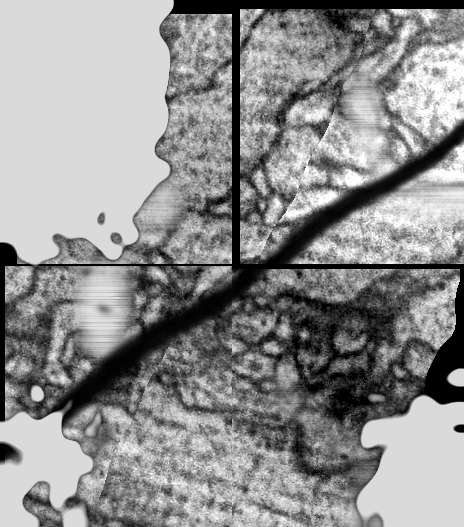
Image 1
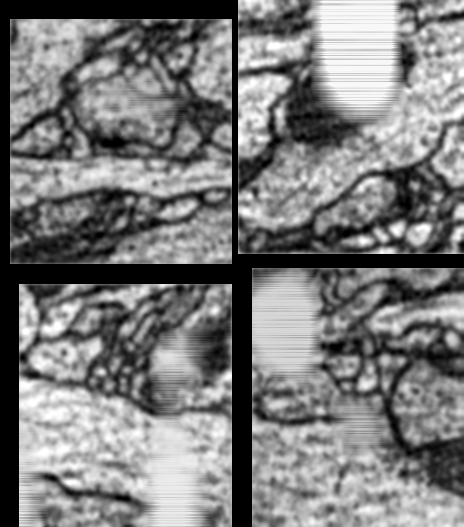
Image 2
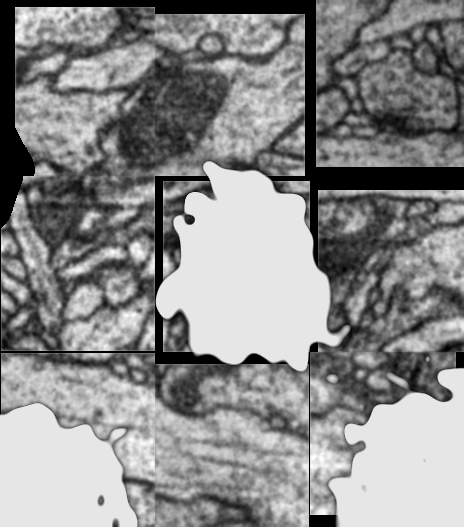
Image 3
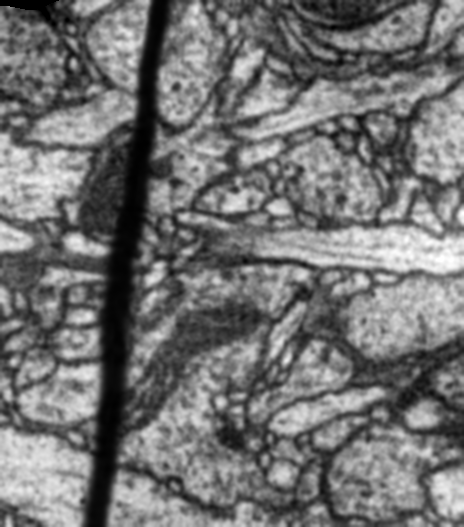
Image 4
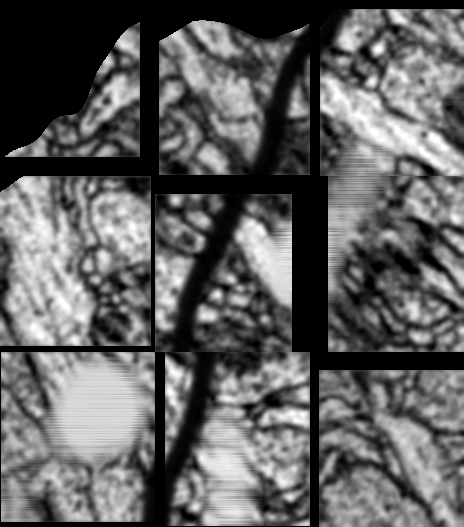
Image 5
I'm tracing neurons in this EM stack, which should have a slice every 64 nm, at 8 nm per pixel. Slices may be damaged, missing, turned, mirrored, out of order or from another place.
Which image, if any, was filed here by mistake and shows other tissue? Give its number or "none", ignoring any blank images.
none

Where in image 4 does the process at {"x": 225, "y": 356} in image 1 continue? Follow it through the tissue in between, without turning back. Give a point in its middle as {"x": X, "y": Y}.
{"x": 283, "y": 449}

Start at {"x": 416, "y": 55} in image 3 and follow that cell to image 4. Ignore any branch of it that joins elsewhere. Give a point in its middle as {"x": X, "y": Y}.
{"x": 347, "y": 140}

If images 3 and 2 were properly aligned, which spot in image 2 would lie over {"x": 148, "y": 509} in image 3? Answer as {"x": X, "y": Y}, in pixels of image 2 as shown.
{"x": 122, "y": 524}

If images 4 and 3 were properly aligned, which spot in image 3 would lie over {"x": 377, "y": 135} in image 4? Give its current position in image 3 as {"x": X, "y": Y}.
{"x": 454, "y": 40}

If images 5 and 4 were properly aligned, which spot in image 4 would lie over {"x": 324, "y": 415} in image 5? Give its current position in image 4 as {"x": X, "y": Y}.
{"x": 302, "y": 301}

